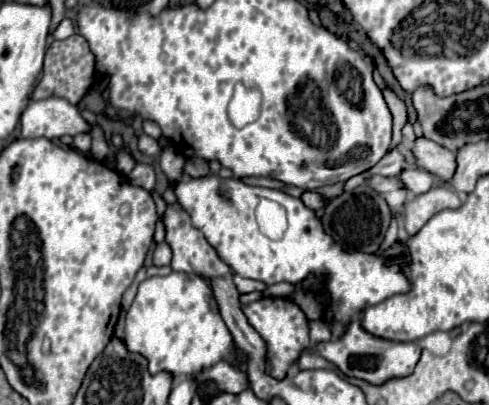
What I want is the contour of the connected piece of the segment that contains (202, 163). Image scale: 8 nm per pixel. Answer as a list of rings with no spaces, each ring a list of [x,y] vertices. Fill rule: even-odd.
[[[186,160],[186,166],[184,166],[184,172],[192,178],[202,178],[208,174],[208,162],[206,160]]]

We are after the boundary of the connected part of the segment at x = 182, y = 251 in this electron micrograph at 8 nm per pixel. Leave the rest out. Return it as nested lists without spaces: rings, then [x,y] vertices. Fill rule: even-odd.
[[[168,204],[164,224],[166,242],[174,252],[172,270],[194,272],[208,280],[230,272],[230,268],[218,258],[216,250],[206,242],[204,234],[192,226],[190,216],[180,208],[180,204]]]

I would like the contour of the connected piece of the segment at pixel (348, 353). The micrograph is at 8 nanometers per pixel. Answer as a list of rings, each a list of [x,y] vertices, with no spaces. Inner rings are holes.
[[[350,316],[351,322],[348,332],[340,340],[320,342],[316,346],[316,352],[320,352],[326,360],[330,360],[334,366],[338,366],[346,376],[360,378],[360,380],[364,380],[368,384],[376,384],[376,386],[380,386],[392,378],[410,376],[414,372],[414,368],[420,360],[420,354],[422,354],[422,346],[418,346],[414,342],[394,342],[394,340],[378,338],[362,328],[360,316]]]

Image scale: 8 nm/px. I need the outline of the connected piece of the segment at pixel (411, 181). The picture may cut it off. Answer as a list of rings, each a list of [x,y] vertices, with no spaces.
[[[406,168],[400,178],[406,184],[406,188],[410,188],[414,194],[428,192],[434,186],[434,180],[436,180],[430,172],[426,172],[422,168],[414,168],[414,170],[412,168]]]

